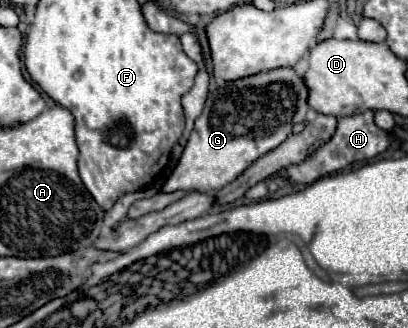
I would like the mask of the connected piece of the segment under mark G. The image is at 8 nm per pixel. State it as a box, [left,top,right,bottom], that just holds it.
[163,68,309,192]

